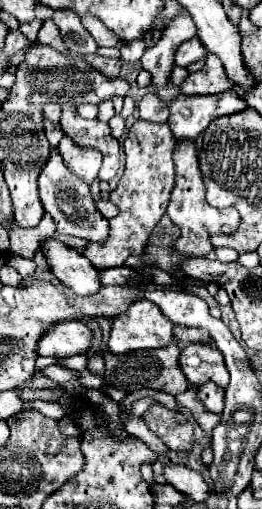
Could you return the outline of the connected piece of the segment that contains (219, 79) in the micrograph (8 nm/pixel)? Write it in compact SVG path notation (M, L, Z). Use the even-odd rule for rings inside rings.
M213 53L207 55L205 67L189 73L187 79L179 85L181 93L191 93L191 95L203 95L203 93L223 93L231 89L231 81L227 79L225 71L221 71L221 61Z

